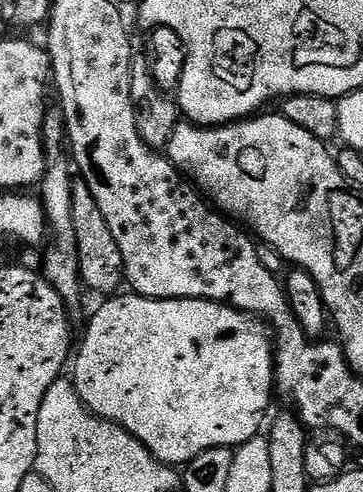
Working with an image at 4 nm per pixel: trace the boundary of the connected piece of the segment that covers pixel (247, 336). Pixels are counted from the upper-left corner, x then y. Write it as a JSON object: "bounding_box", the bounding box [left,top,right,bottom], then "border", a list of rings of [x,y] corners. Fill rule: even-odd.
{"bounding_box":[70,294,276,466],"border":[[[121,294],[113,295],[96,313],[92,316],[92,321],[88,324],[88,329],[84,332],[84,341],[79,341],[78,347],[74,352],[74,363],[71,365],[72,373],[70,379],[76,385],[76,392],[80,395],[80,401],[92,411],[94,416],[100,416],[104,420],[111,420],[113,424],[122,426],[134,438],[138,438],[138,442],[142,442],[146,446],[146,450],[150,450],[150,454],[154,454],[156,460],[160,460],[164,464],[171,464],[173,466],[183,466],[191,462],[194,458],[198,458],[198,454],[202,454],[211,448],[230,448],[237,449],[240,445],[250,442],[253,438],[261,435],[262,428],[260,423],[264,420],[264,415],[268,412],[268,407],[272,404],[272,392],[274,393],[274,385],[276,382],[276,358],[274,355],[274,340],[270,335],[269,329],[266,327],[265,321],[252,316],[249,312],[239,312],[237,308],[232,307],[231,304],[219,304],[213,300],[155,300],[149,296],[137,296],[135,294],[127,294],[128,296],[120,296]]]}

